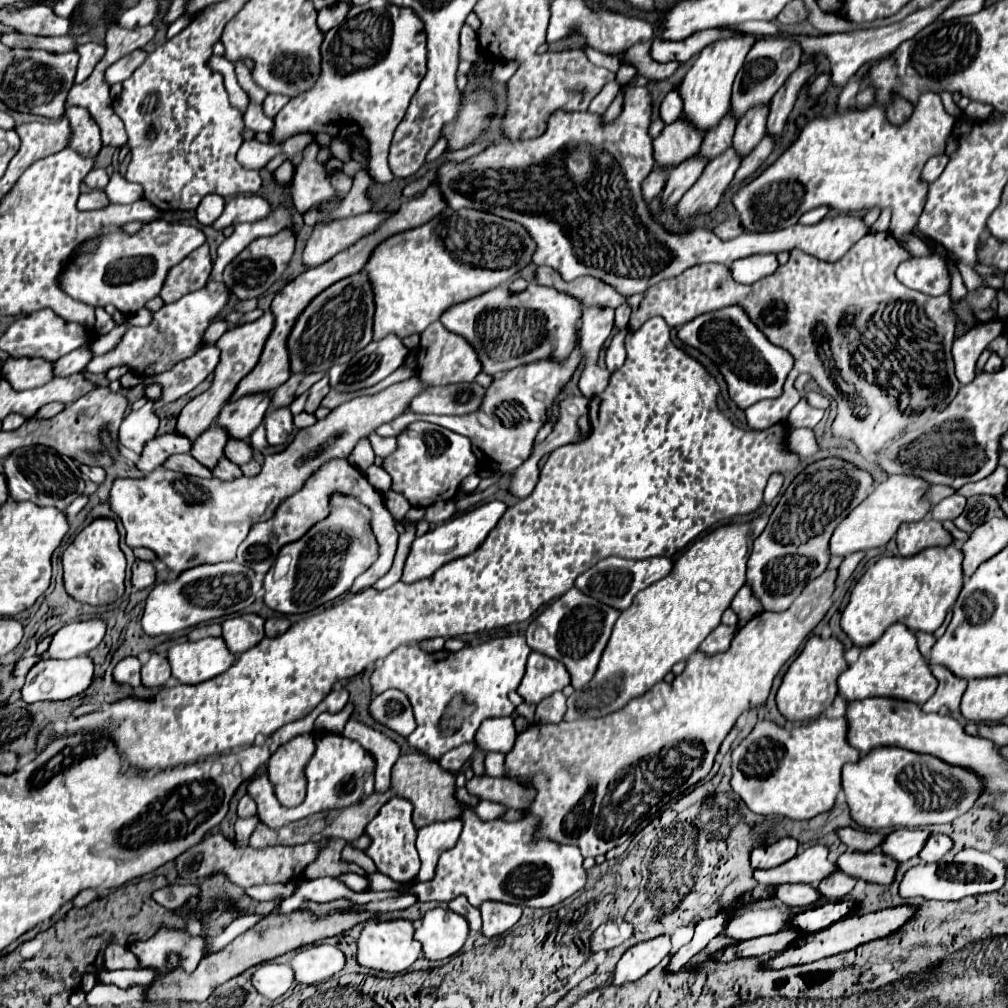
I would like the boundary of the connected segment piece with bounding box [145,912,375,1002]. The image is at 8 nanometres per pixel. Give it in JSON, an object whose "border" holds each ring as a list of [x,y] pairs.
{"border":[[[291,912],[291,914],[283,914],[283,916],[267,916],[265,920],[255,924],[251,930],[247,930],[245,934],[235,938],[223,950],[205,956],[199,962],[195,972],[187,974],[183,970],[173,970],[173,972],[159,974],[149,986],[145,986],[145,1000],[149,1000],[149,1002],[155,1002],[155,1000],[205,1002],[219,984],[239,976],[247,968],[251,968],[255,964],[261,964],[261,962],[269,962],[269,960],[273,960],[281,954],[287,954],[291,950],[297,950],[301,946],[315,944],[317,940],[341,934],[343,930],[349,930],[355,924],[365,922],[367,918],[373,918],[373,916],[375,914],[369,914],[369,912],[337,912],[337,914],[325,916],[325,918],[317,918],[317,916],[311,916],[311,914],[305,914],[305,912]]]}

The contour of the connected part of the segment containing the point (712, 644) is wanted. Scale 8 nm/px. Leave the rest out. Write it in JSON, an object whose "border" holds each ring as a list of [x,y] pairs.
{"border":[[[719,624],[719,626],[707,636],[707,640],[699,646],[699,650],[701,650],[703,654],[723,652],[725,648],[729,648],[729,644],[731,644],[735,632],[737,632],[737,628],[729,628],[729,626],[725,626],[725,624]]]}

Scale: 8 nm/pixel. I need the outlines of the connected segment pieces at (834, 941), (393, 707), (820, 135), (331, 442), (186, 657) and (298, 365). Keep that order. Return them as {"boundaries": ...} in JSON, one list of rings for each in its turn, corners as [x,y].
{"boundaries":[[[[897,906],[897,908],[879,910],[879,912],[873,912],[873,914],[863,914],[863,916],[849,914],[849,918],[843,918],[841,922],[835,922],[833,926],[819,930],[817,934],[803,934],[803,938],[793,942],[793,946],[789,946],[789,950],[763,960],[761,966],[765,966],[765,968],[787,968],[787,966],[807,964],[807,962],[815,962],[815,960],[821,960],[821,958],[827,958],[827,956],[833,956],[833,954],[839,954],[839,952],[853,950],[859,944],[883,938],[887,934],[899,930],[913,916],[913,912],[915,912],[913,906]]],[[[385,690],[383,694],[375,696],[369,710],[375,720],[393,728],[401,736],[409,736],[417,726],[411,702],[405,694],[401,694],[401,690]]],[[[923,94],[915,104],[913,116],[909,122],[901,126],[893,126],[885,110],[879,106],[869,106],[863,112],[847,110],[843,114],[835,112],[829,118],[815,118],[811,120],[799,138],[771,164],[759,178],[751,184],[743,186],[733,196],[733,206],[739,212],[741,224],[745,232],[761,232],[761,230],[777,230],[797,224],[797,218],[817,206],[829,206],[839,212],[855,212],[855,210],[869,210],[869,208],[891,208],[891,234],[895,238],[913,234],[917,226],[917,218],[925,206],[925,194],[929,184],[921,178],[921,170],[931,156],[943,154],[947,140],[953,132],[957,118],[951,116],[941,102],[939,94]]],[[[413,374],[373,396],[357,396],[333,408],[317,424],[299,430],[283,452],[267,456],[261,472],[253,478],[241,476],[233,482],[221,482],[219,478],[197,478],[157,468],[145,478],[115,480],[109,504],[125,526],[127,546],[151,548],[175,574],[205,562],[233,560],[237,546],[245,540],[253,524],[269,520],[281,500],[297,492],[323,462],[347,458],[363,436],[407,412],[409,402],[419,392],[425,392],[425,388],[429,384],[419,374]]],[[[221,636],[197,642],[181,642],[169,648],[171,674],[181,684],[199,684],[227,672],[237,656],[225,646]]],[[[365,270],[325,288],[309,302],[303,314],[299,314],[297,322],[293,324],[293,330],[289,332],[287,350],[291,358],[291,374],[323,372],[329,370],[333,364],[347,362],[353,354],[357,354],[371,342],[373,314],[373,286]]]]}

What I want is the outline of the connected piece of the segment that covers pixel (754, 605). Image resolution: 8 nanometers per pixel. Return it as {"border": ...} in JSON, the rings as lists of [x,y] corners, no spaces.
{"border":[[[743,586],[743,588],[739,590],[739,594],[737,594],[737,596],[733,598],[733,602],[731,602],[731,608],[735,610],[735,614],[737,614],[739,618],[745,618],[745,620],[753,618],[757,612],[763,610],[761,602],[759,602],[757,598],[753,598],[749,586]]]}

